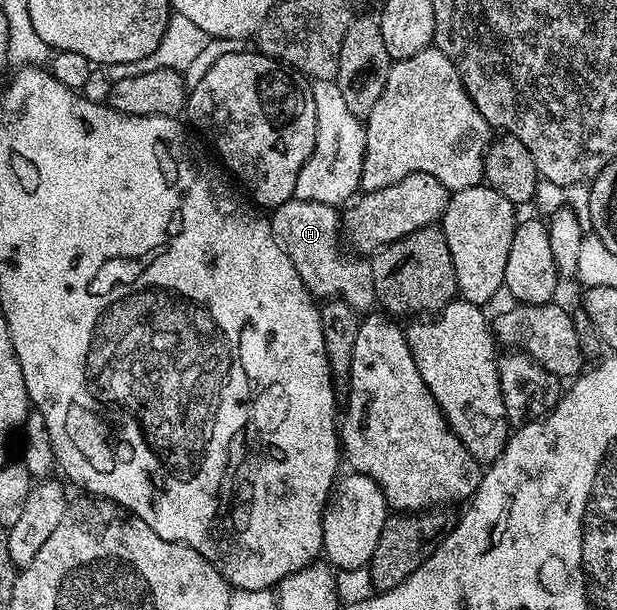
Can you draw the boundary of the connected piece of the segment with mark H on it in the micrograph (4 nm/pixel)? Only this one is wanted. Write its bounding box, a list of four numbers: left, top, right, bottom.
[269,196,377,312]

